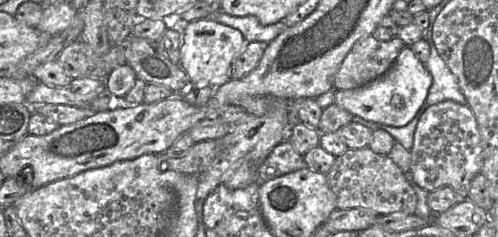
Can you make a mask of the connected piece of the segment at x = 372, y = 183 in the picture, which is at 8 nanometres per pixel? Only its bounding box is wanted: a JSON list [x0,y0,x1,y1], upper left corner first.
[326,147,417,215]

